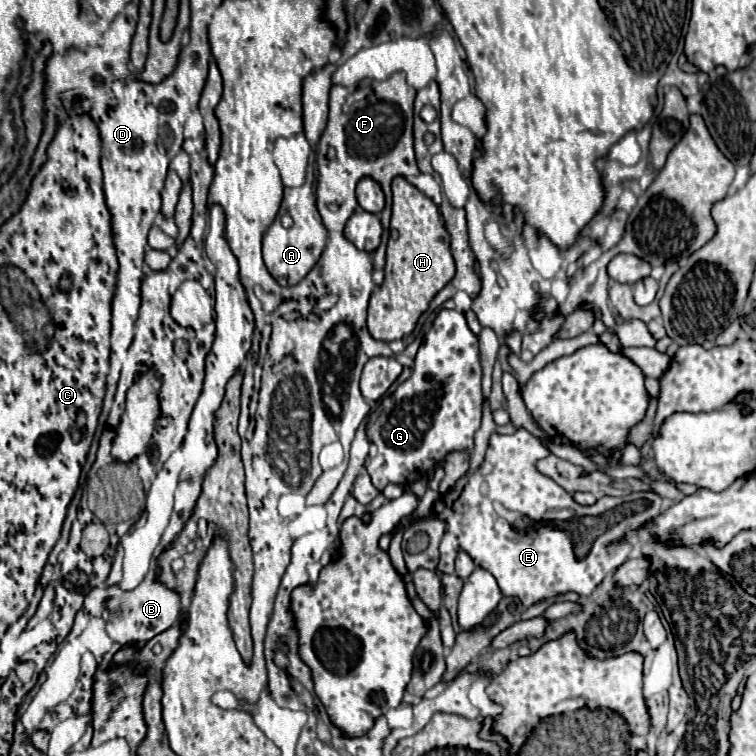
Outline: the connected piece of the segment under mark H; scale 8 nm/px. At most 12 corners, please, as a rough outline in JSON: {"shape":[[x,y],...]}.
{"shape":[[392,181],[384,283],[368,331],[404,339],[454,275],[442,215]]}

